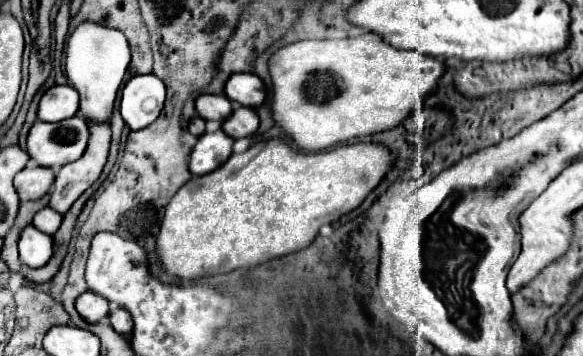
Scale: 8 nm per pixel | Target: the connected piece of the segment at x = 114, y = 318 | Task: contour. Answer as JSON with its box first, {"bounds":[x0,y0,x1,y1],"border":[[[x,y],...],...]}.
{"bounds":[108,308,132,338],"border":[[[124,308],[112,312],[112,314],[108,316],[108,320],[110,320],[112,328],[114,328],[122,338],[130,338],[130,336],[132,336],[132,316],[130,316]]]}

